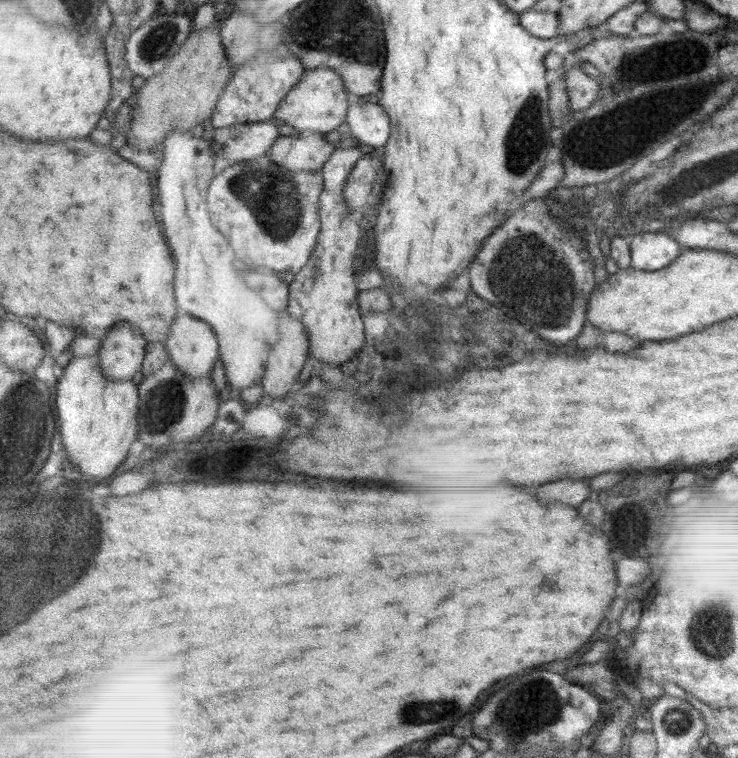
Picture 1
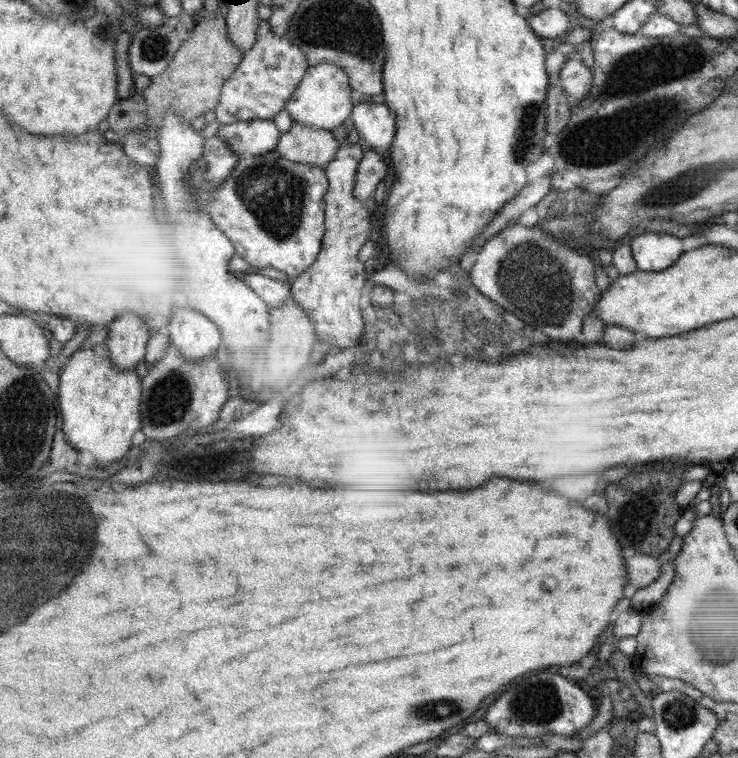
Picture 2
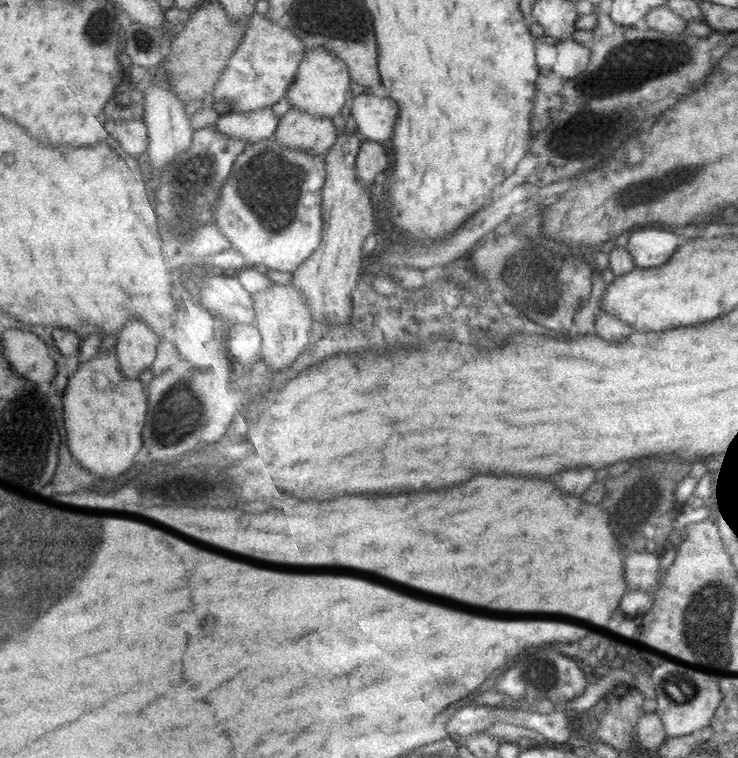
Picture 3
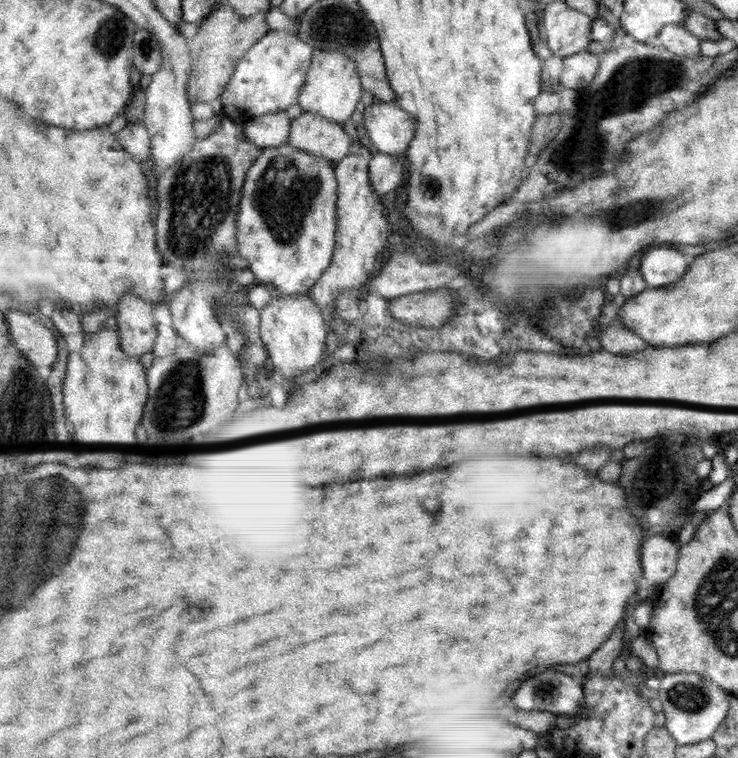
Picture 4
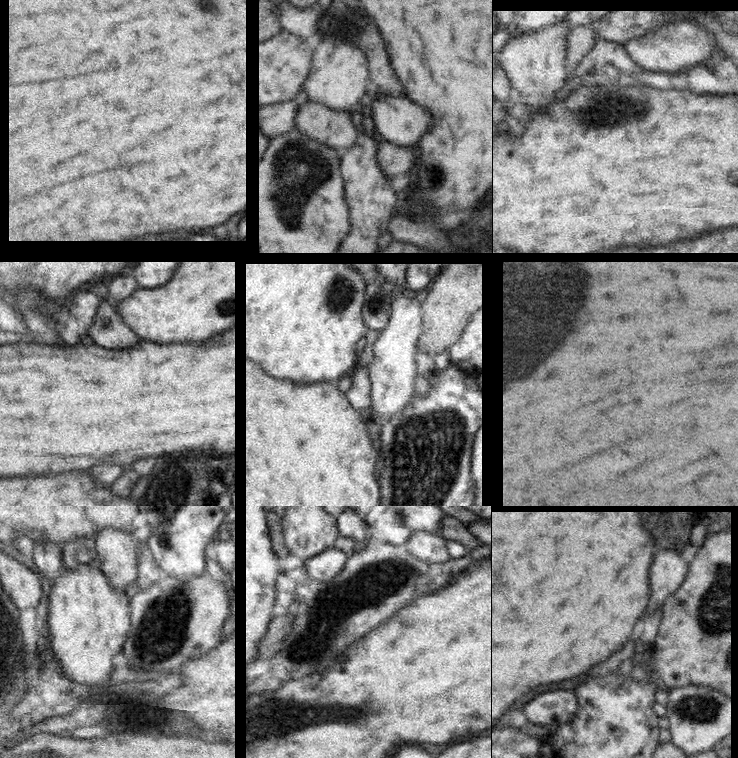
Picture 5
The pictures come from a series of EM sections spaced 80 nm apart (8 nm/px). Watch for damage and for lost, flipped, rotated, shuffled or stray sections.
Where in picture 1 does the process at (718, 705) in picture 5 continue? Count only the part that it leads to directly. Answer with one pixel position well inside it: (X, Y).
(678, 725)

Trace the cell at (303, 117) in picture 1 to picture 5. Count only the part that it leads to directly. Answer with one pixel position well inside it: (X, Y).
(339, 78)

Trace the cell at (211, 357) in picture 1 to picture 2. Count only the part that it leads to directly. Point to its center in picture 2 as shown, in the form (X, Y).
(197, 339)

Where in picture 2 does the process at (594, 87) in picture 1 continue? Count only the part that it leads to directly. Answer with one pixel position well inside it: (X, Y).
(578, 81)

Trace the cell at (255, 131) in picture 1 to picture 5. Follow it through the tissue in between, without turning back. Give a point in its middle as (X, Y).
(274, 121)

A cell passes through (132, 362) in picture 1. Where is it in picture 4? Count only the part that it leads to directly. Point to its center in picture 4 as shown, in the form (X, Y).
(137, 325)

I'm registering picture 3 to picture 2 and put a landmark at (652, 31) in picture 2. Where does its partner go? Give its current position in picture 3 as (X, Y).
(646, 22)

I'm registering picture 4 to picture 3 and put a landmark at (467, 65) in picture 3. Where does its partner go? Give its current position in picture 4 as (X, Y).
(474, 80)

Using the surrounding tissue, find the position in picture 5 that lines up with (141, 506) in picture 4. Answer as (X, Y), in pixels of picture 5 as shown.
(653, 279)

